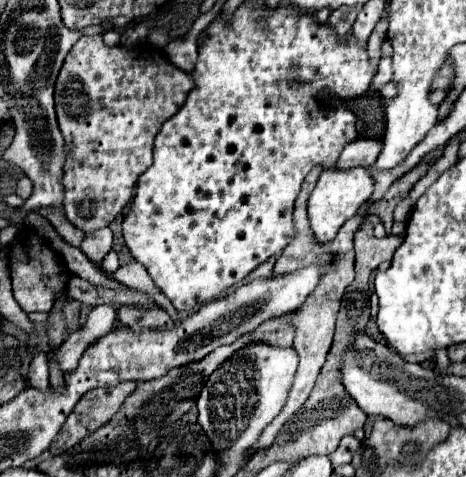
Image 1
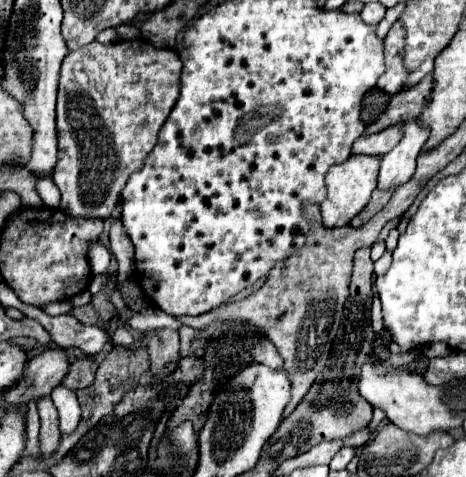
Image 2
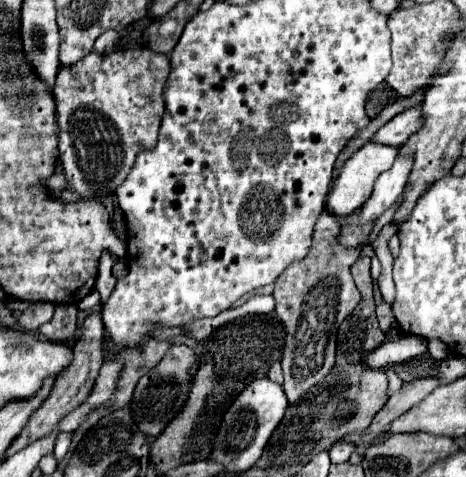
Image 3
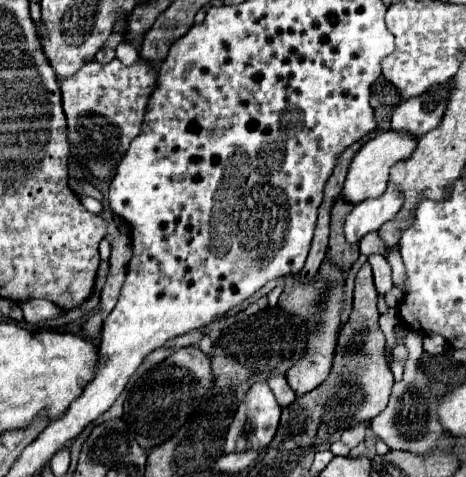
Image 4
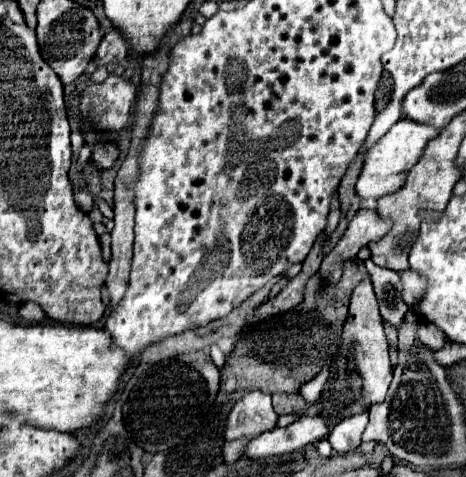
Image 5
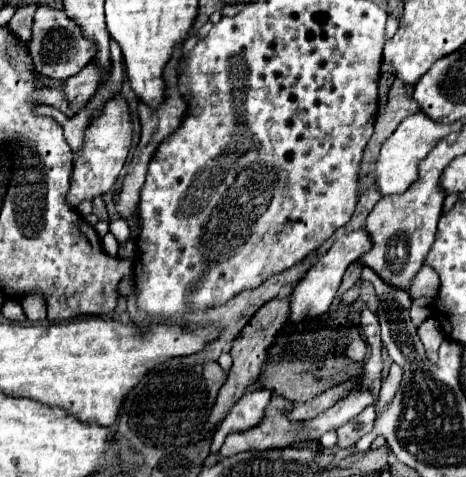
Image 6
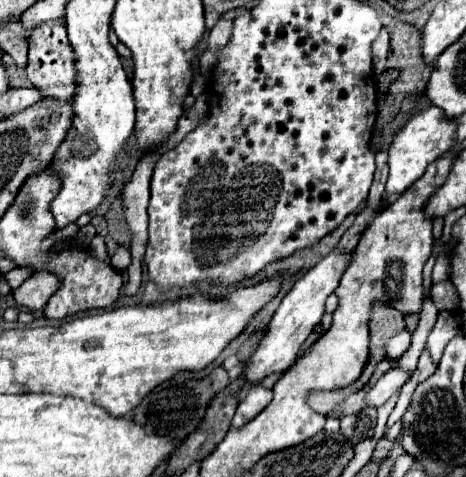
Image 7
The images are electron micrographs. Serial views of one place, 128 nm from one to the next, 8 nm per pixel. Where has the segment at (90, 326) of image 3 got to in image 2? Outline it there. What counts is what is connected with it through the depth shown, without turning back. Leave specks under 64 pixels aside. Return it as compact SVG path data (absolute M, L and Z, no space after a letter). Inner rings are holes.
M78 358L72 362L70 372L66 374L66 378L62 380L62 384L70 390L80 390L86 388L94 382L94 374L96 374L96 364L88 358Z

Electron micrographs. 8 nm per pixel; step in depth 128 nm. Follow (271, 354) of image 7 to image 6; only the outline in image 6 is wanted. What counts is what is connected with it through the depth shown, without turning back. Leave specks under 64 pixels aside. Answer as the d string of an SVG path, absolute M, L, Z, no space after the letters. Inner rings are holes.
M358 228L350 234L344 234L340 236L332 248L322 256L318 258L318 262L308 270L308 274L298 282L298 286L294 288L292 292L292 304L290 304L290 320L298 322L306 316L318 316L318 314L324 314L328 312L338 288L340 288L340 282L342 282L342 276L346 272L346 268L358 260L362 254L366 254L368 250L372 248L372 238L368 236L368 232L364 228Z

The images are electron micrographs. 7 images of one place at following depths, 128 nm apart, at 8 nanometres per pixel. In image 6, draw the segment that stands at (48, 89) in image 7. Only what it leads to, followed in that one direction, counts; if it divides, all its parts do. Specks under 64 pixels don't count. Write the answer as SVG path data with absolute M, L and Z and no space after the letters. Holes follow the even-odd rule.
M48 4L38 6L34 14L32 40L28 44L28 50L36 70L50 80L68 80L96 56L96 44L82 36L80 26L74 20L70 20L62 8L54 8Z

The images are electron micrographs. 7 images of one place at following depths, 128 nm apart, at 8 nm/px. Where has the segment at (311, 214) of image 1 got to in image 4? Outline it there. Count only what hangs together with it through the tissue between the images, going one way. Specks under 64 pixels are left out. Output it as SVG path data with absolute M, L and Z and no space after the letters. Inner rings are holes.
M382 132L382 134L376 134L374 138L370 138L362 148L360 152L354 156L350 168L348 168L348 176L344 180L344 186L342 186L342 198L350 204L360 204L368 198L378 198L384 190L386 190L386 182L388 182L388 174L390 174L390 168L398 162L398 160L404 160L412 154L412 150L416 148L416 138L408 136L408 134L398 134L398 132Z

